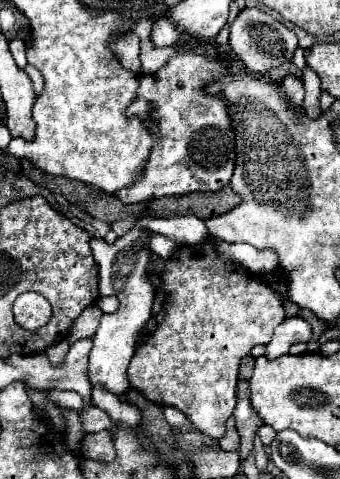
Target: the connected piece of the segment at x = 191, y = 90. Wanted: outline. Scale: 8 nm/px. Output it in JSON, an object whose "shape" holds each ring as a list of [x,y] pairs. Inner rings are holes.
{"shape":[[[177,54],[159,72],[141,76],[137,100],[127,108],[127,116],[151,116],[159,122],[161,140],[151,150],[145,176],[117,194],[123,204],[145,202],[151,200],[151,196],[161,198],[191,192],[215,192],[231,180],[235,160],[233,128],[225,102],[201,92],[203,84],[207,84],[207,72],[223,70],[217,62],[211,62],[201,54]],[[149,104],[153,104],[155,110],[149,110]]]}

